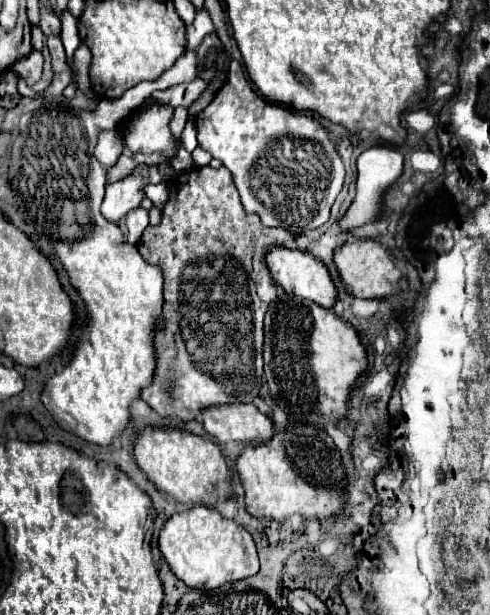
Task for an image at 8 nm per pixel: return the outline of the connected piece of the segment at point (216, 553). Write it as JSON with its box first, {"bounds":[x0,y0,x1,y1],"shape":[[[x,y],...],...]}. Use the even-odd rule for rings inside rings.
{"bounds":[159,505,259,591],"shape":[[[203,505],[169,517],[159,535],[159,549],[177,579],[191,589],[217,591],[225,583],[241,581],[259,571],[253,537],[235,521]]]}

